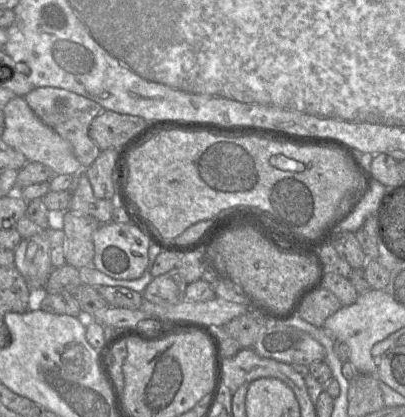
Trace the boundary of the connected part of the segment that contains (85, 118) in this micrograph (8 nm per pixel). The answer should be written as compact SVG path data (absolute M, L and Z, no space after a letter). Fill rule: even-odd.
M37 87L24 96L33 112L63 139L71 143L75 157L84 168L88 168L99 156L101 150L89 135L93 119L103 107L82 95L56 87Z

